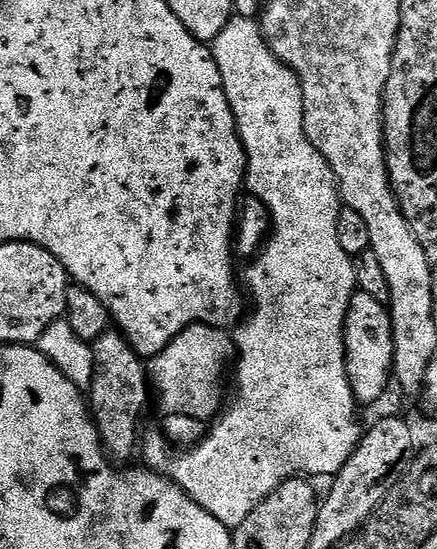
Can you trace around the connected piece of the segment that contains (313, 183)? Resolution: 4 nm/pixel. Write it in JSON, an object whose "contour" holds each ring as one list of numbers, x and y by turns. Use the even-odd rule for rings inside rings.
{"contour":[[232,16,229,24,225,24,221,36,215,38,213,45,210,47,210,52,215,57,215,63,221,72,225,96,231,105,231,111,235,117,235,123,239,129,243,147,247,152,246,189,267,205,267,210,271,214,271,232,263,249,255,255,253,261,248,265,252,266,244,274,242,271,241,274,241,282,245,287,246,297,249,299,249,313,233,330,237,361,233,366,233,372,235,370,235,399,232,400,231,407,228,405,214,419,213,425,206,431,204,438,199,443,184,449,182,452,168,442,166,435,158,429,151,430,148,434,146,431,141,438,141,458,143,454,144,460,147,461,144,463,150,469,157,471,158,474,167,475,194,502,201,504,201,508,205,508,207,512,217,516,217,520,221,520,221,524,225,524,228,528,234,528,240,526,245,520,245,516,249,516,249,512,253,512,253,508,257,508,257,504,261,504,261,500,269,497,288,478,312,476,311,474,334,476,338,474,341,468,345,468,349,456,353,456,353,452,359,446,361,426,359,430,359,418,355,415,357,403,355,394,351,391,349,376,347,375,345,340,343,339,349,304,353,295,357,293,357,283,355,281,356,263,351,256,346,254,345,249,341,248,341,241,338,239,338,218,341,209,339,183,335,181,335,174,331,171,331,165,327,163,325,156,321,156,321,152,317,152,317,148,313,148,313,144,305,132,305,124,303,123,303,89,299,83,299,78,295,75,295,71,290,66,286,66,275,55,274,50,271,49,270,42,267,41,263,33,262,25,255,18]]}

